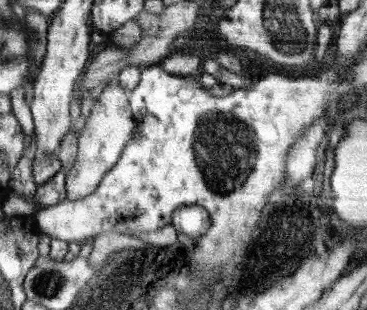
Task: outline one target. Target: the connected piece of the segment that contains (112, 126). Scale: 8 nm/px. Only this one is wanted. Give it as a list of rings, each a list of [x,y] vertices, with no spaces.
[[[113,79],[91,109],[90,116],[78,137],[78,153],[75,165],[66,172],[66,199],[75,201],[90,196],[100,179],[117,163],[127,142],[132,139],[132,131],[136,126],[130,103],[129,91]]]

